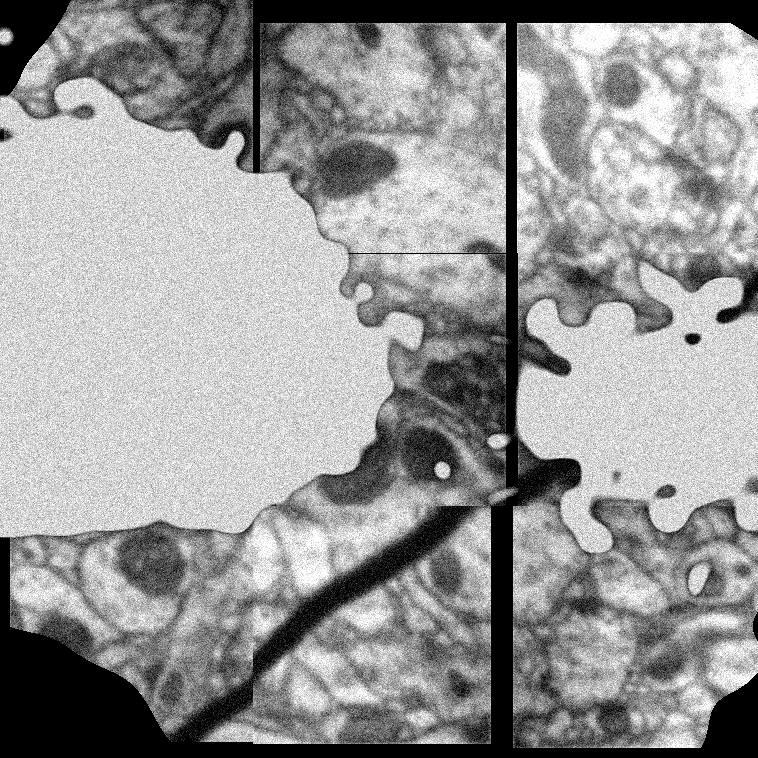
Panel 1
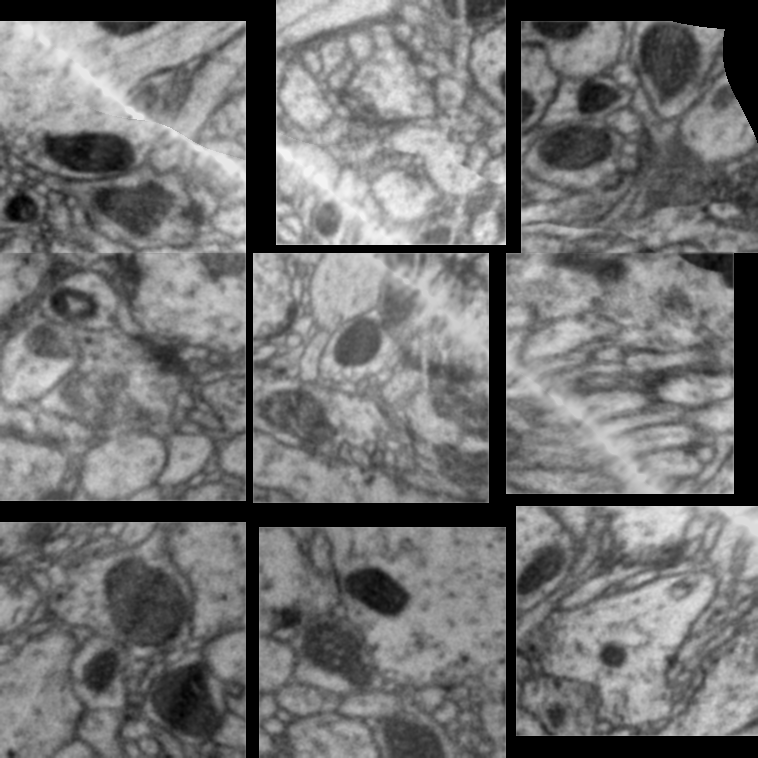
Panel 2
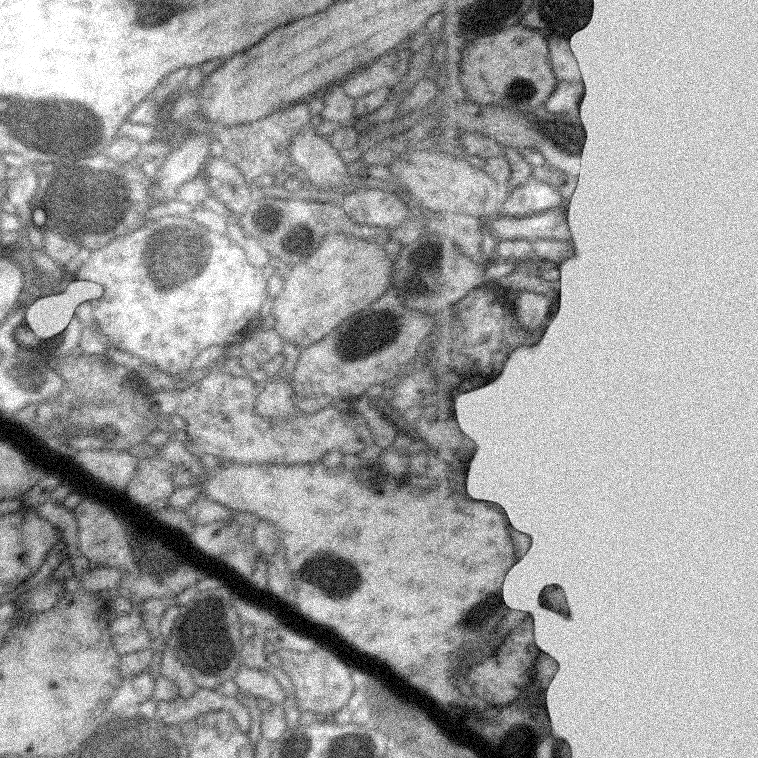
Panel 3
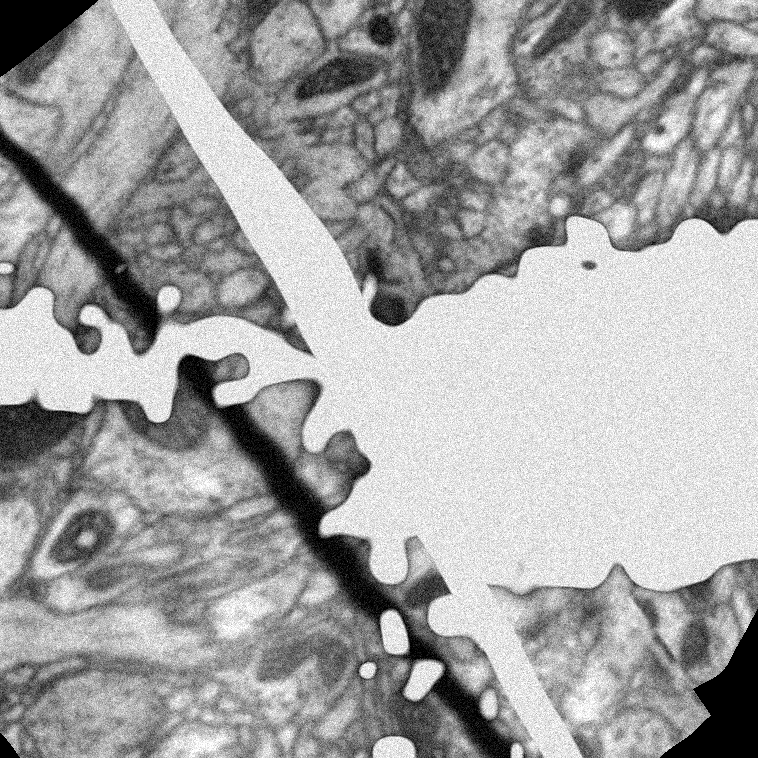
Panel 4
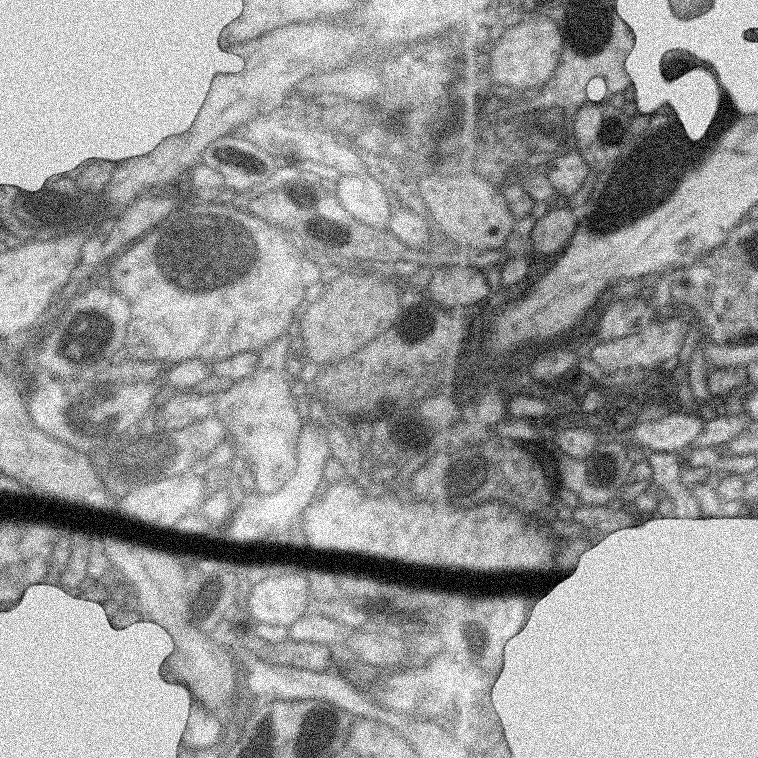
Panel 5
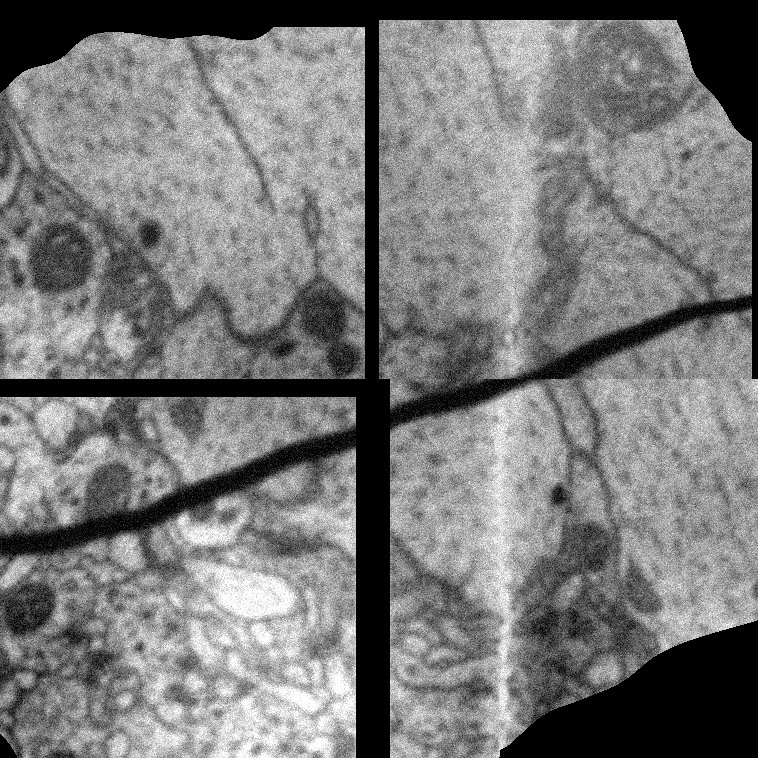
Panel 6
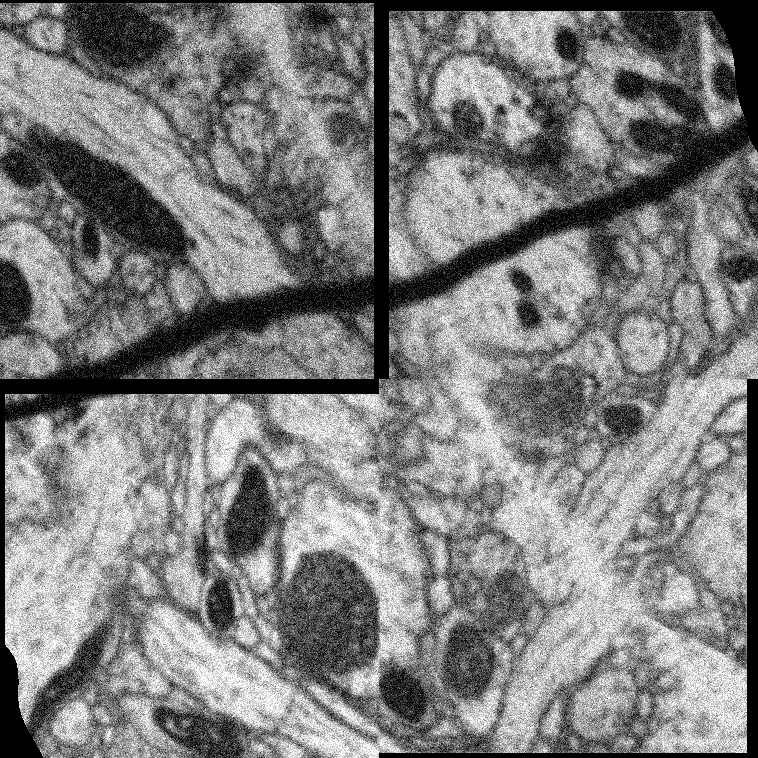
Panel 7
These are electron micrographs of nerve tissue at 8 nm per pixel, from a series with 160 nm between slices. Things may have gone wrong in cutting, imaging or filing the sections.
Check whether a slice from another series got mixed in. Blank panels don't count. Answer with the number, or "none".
6

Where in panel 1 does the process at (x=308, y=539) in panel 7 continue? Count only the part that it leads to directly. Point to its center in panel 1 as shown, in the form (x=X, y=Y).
(x=473, y=537)

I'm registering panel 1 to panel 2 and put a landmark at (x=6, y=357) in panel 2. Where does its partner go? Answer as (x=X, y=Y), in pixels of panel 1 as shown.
(x=728, y=583)

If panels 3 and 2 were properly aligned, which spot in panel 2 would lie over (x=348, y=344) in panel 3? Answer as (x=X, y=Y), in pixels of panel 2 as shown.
(x=358, y=344)

